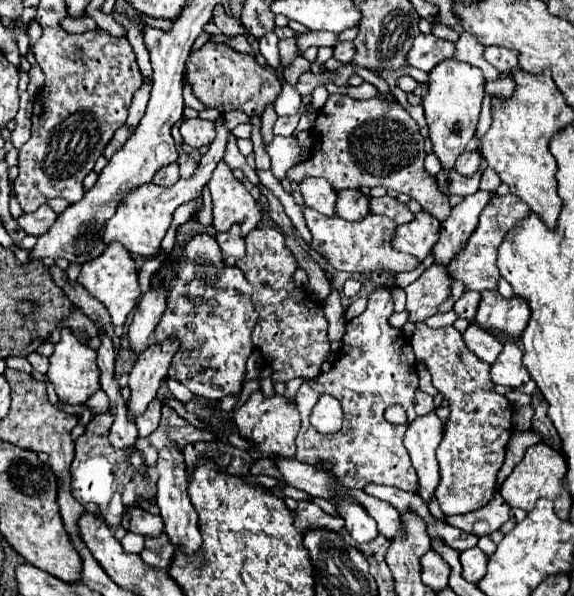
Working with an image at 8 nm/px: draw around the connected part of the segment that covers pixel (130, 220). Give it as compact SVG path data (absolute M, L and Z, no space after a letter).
M222 115L216 119L216 139L212 141L210 149L206 155L202 155L202 161L200 165L196 167L194 175L190 179L180 179L176 185L172 187L158 187L158 185L146 185L144 189L136 189L136 193L130 193L122 203L120 203L120 209L116 211L116 215L112 217L112 221L108 221L106 225L106 231L104 231L104 241L106 243L112 243L112 241L118 241L124 245L124 249L130 253L130 255L136 255L136 257L156 257L160 253L160 243L162 243L162 237L166 235L170 223L172 223L172 215L174 211L188 203L188 201L194 201L198 197L202 197L202 189L204 185L208 183L212 171L216 169L216 165L222 161L224 157L224 151L226 151L226 145L228 145L228 137L230 137L230 131L228 127L224 125L224 119Z

